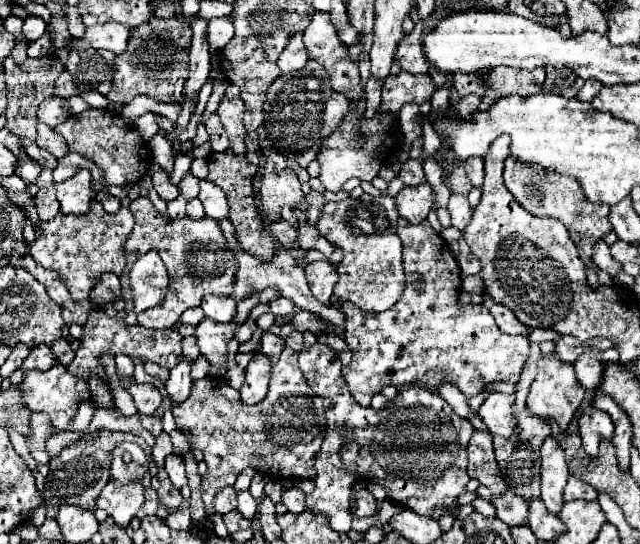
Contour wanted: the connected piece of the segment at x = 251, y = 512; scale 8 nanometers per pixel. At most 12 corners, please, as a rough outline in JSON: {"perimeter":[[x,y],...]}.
{"perimeter":[[248,491],[238,493],[238,511],[248,519],[258,513],[258,503]]}

